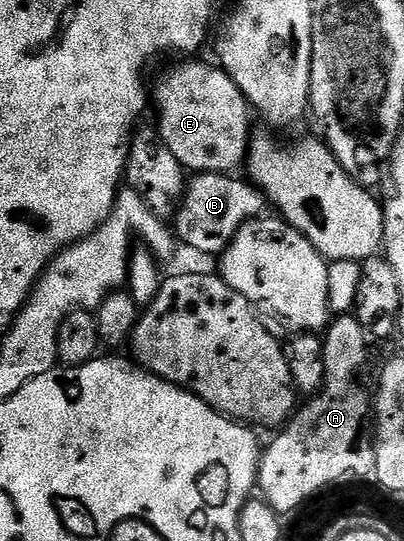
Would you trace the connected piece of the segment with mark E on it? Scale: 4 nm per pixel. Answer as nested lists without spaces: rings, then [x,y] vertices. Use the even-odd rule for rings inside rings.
[[[185,59],[182,65],[169,69],[161,77],[155,93],[155,109],[157,105],[156,128],[161,134],[161,142],[168,147],[171,155],[179,159],[179,163],[190,174],[198,173],[228,173],[232,174],[237,168],[244,166],[249,152],[251,128],[249,129],[249,101],[239,91],[225,70],[216,64],[208,65],[201,59]]]

